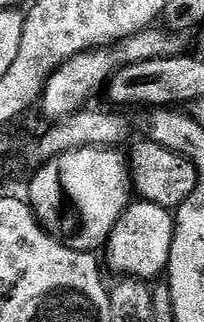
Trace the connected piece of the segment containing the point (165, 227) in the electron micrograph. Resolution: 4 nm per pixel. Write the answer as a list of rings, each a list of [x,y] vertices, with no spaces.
[[[134,201],[127,206],[126,212],[118,218],[106,241],[104,254],[105,266],[115,271],[115,276],[154,281],[170,265],[172,241],[174,240],[175,216],[160,205]]]

